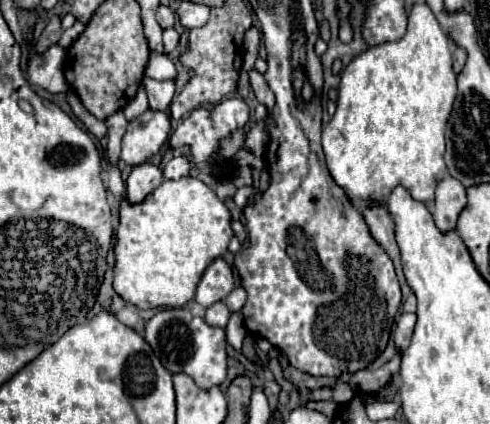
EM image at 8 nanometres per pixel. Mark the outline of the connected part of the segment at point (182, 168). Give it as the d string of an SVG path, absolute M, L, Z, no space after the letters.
M175 156L175 158L171 158L165 164L163 176L171 178L171 180L179 180L179 178L183 178L183 176L189 174L189 168L191 168L191 162L189 162L187 156Z

